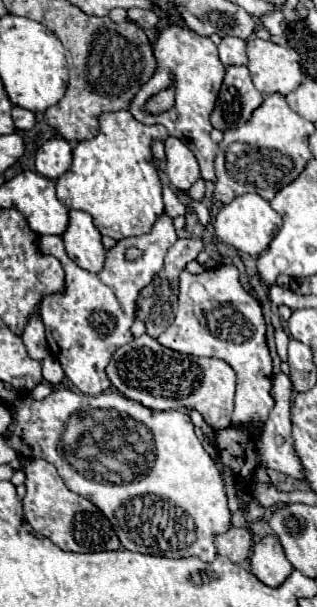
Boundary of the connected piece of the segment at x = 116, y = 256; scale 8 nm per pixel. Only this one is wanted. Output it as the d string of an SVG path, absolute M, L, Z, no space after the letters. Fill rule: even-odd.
M161 214L161 218L155 222L149 234L125 238L117 242L117 246L107 252L105 268L99 274L93 274L79 268L65 254L65 246L59 236L39 238L41 252L55 256L63 264L65 282L67 282L67 288L63 294L45 296L41 302L41 318L45 326L49 352L61 364L63 374L83 394L95 396L111 388L111 382L105 374L105 366L109 364L109 358L113 358L117 348L133 340L131 324L135 320L139 292L163 268L163 258L175 240L177 240L177 234L173 228L173 220L167 214ZM131 246L141 250L141 256L137 260L125 258L125 250Z

